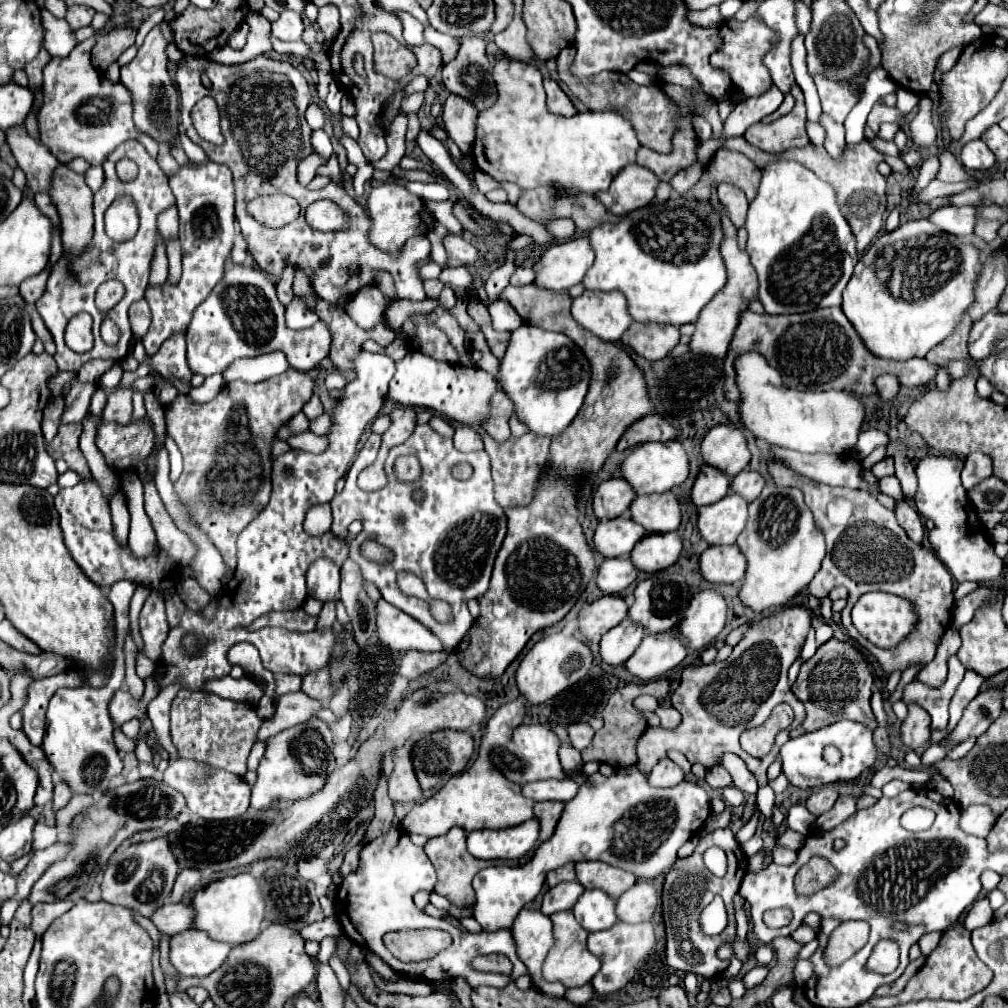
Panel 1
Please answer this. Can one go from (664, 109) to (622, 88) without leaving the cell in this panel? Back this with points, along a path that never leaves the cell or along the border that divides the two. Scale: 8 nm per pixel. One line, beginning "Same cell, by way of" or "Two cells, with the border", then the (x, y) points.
Same cell, by way of (642, 108)

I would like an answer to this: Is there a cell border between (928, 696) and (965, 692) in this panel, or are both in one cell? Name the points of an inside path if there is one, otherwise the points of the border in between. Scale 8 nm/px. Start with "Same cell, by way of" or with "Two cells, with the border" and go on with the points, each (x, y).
Two cells, with the border (931, 731), (945, 730), (947, 728), (950, 719), (949, 705), (959, 683), (964, 679), (966, 670)

